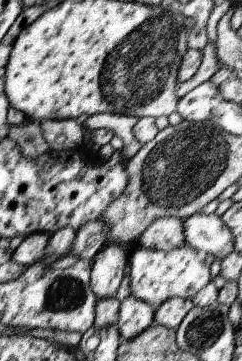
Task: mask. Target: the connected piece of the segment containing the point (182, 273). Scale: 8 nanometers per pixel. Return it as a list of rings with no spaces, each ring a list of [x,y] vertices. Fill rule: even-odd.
[[[187,244],[172,251],[136,246],[130,252],[129,264],[131,294],[148,303],[154,311],[158,311],[160,305],[168,299],[192,300],[200,289],[210,283],[210,268],[204,263],[203,255]]]

